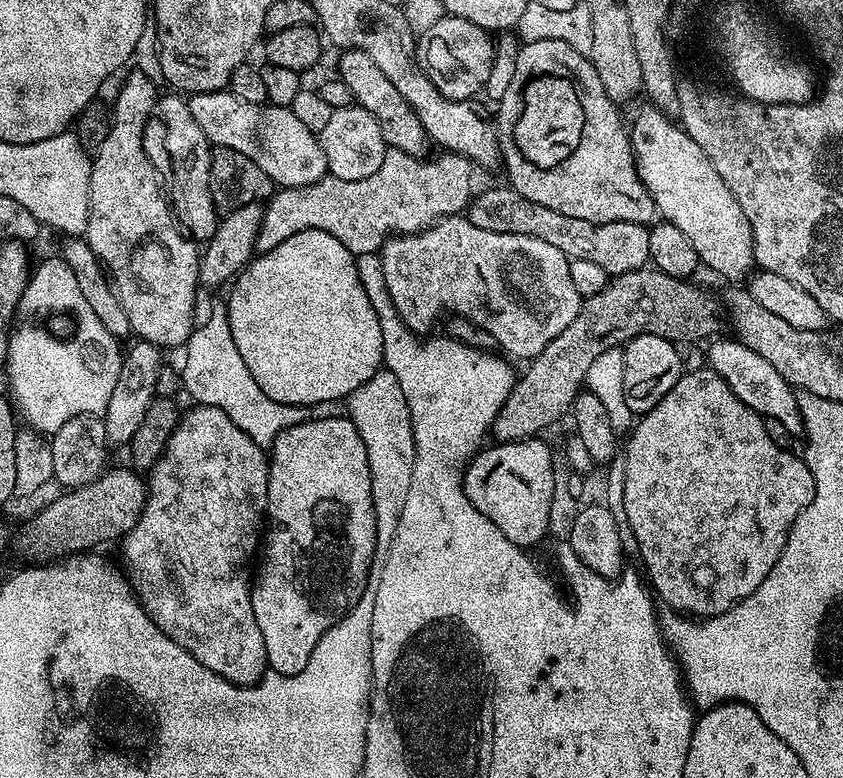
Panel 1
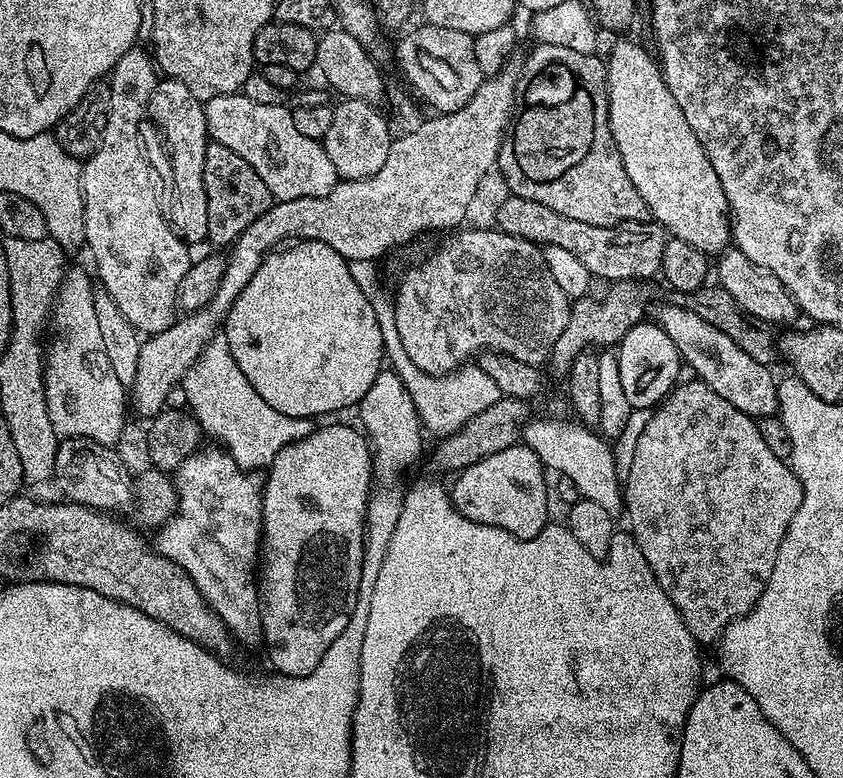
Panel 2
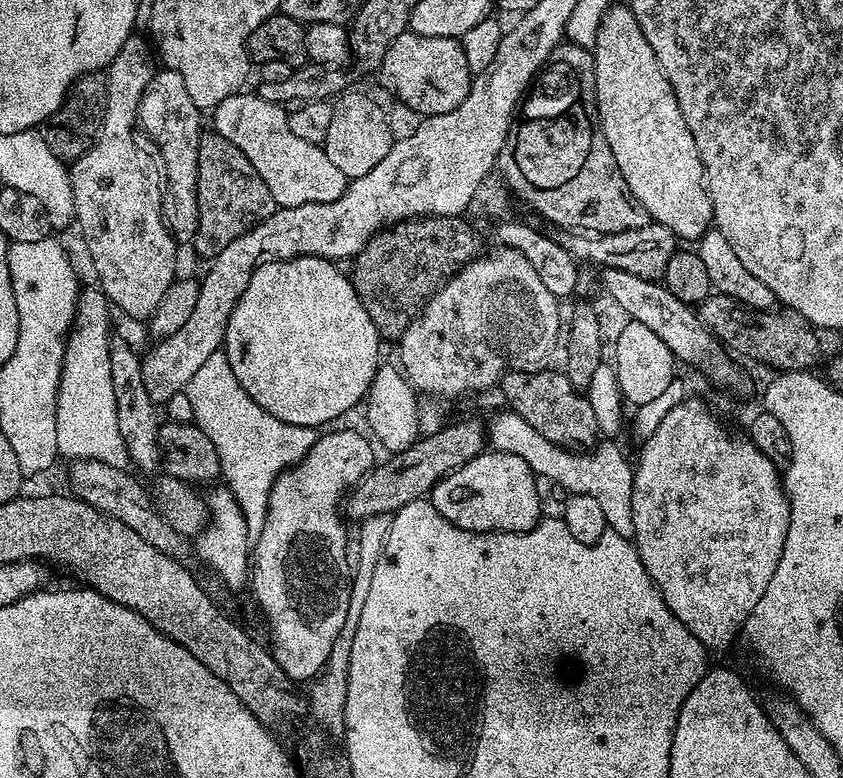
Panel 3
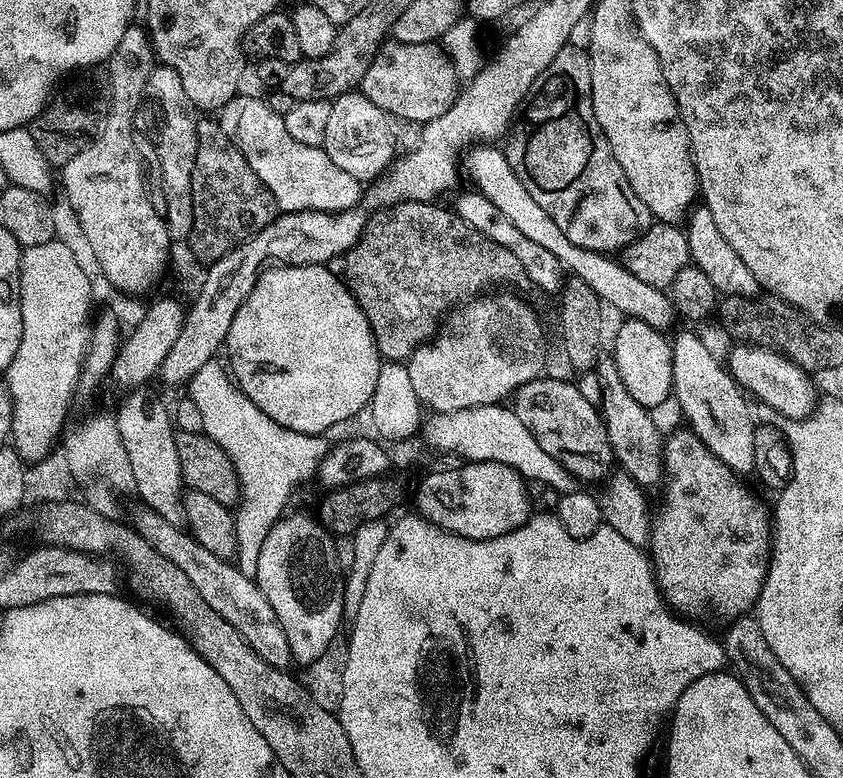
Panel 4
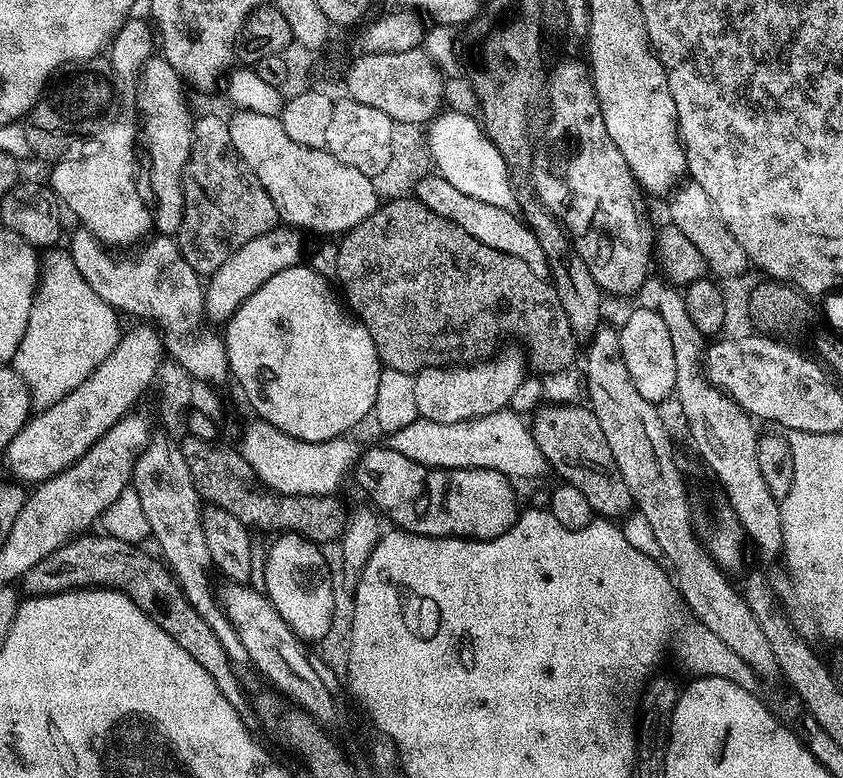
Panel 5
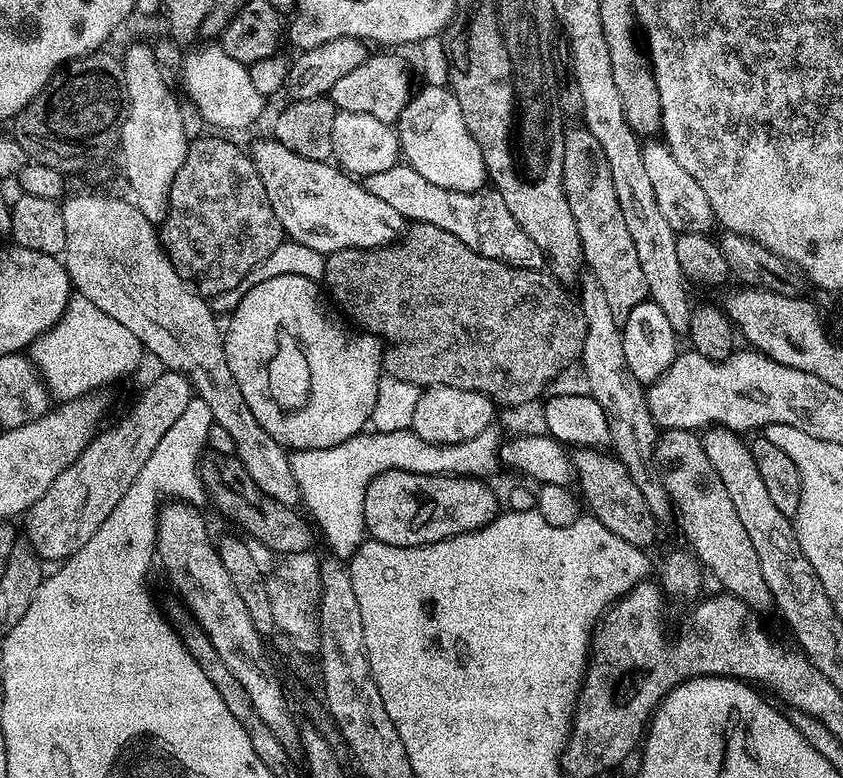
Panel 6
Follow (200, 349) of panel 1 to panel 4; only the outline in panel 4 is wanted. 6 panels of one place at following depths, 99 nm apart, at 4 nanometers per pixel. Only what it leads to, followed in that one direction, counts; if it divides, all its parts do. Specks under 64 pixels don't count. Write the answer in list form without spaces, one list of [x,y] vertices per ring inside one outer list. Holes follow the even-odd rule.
[[[213,360],[202,366],[197,374],[194,374],[186,385],[187,397],[194,402],[203,419],[203,433],[212,441],[218,442],[226,452],[227,456],[234,462],[238,483],[240,501],[235,509],[235,534],[238,539],[235,561],[237,568],[242,570],[246,577],[255,579],[258,570],[259,551],[266,542],[270,530],[285,513],[285,506],[292,489],[303,487],[300,480],[300,431],[290,430],[288,427],[279,426],[272,418],[258,410],[243,391],[233,382],[225,365],[218,360]]]

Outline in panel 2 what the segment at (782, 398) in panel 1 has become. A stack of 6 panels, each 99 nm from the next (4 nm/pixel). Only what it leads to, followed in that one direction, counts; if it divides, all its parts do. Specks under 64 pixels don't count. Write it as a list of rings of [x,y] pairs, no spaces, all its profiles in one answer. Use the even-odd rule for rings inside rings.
[[[680,304],[662,305],[654,320],[662,330],[666,330],[666,334],[670,334],[670,342],[674,342],[679,350],[681,361],[694,366],[699,380],[710,386],[714,394],[722,394],[730,406],[738,406],[742,414],[753,418],[777,415],[780,401],[778,380],[772,377],[773,369],[762,362],[754,362],[754,358],[750,358],[742,346],[734,346],[734,341],[726,338],[722,330],[710,326],[706,318],[698,318],[698,314],[694,314],[691,308]]]

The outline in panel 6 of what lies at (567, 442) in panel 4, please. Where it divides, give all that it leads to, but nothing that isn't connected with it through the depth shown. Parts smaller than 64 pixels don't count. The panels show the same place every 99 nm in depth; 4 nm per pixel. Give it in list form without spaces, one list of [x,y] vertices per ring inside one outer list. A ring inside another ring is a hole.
[[[592,446],[579,447],[572,456],[573,469],[576,473],[579,495],[596,520],[602,522],[612,534],[616,534],[623,541],[630,542],[636,548],[648,548],[656,538],[658,521],[650,512],[646,498],[630,478],[629,472],[620,460],[609,453],[602,453],[601,449]]]

